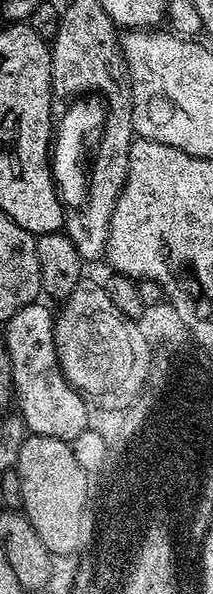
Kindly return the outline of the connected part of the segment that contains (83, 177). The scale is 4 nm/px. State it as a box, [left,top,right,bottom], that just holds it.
[51,94,106,208]

